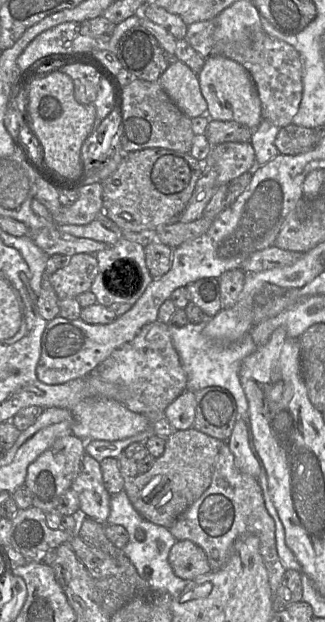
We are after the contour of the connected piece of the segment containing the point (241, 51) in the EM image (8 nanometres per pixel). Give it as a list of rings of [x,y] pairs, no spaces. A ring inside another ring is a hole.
[[[253,31],[251,39],[244,39],[237,42],[219,42],[212,47],[212,55],[223,56],[242,65],[250,74],[258,91],[261,101],[262,120],[269,121],[273,125],[282,128],[292,123],[298,112],[302,99],[302,62],[296,49],[284,41],[268,35],[264,31]]]

